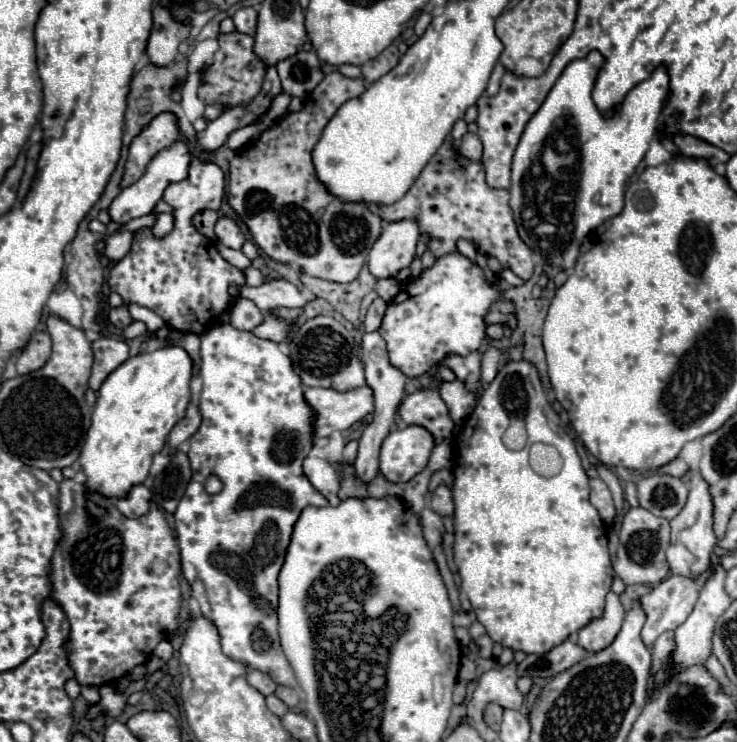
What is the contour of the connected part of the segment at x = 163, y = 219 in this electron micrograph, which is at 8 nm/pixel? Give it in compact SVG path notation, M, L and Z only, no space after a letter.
M158 214L156 222L154 222L154 226L150 230L152 230L152 234L156 238L162 238L172 230L172 224L174 224L174 218L170 214Z

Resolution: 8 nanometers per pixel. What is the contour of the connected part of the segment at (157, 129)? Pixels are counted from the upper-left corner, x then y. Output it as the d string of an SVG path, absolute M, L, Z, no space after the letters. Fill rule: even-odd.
M162 112L152 118L148 126L140 130L138 136L132 138L132 144L128 148L128 160L124 168L124 178L120 182L122 188L130 186L130 182L136 182L144 172L148 162L164 148L168 148L172 142L184 142L184 134L178 128L176 116L172 112Z

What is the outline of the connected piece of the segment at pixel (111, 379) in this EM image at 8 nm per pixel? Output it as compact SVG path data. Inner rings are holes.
M162 346L130 356L104 380L80 454L80 466L86 472L86 484L92 492L104 492L104 496L116 498L124 496L132 484L146 480L152 456L162 450L170 430L186 414L192 368L194 362L184 348Z

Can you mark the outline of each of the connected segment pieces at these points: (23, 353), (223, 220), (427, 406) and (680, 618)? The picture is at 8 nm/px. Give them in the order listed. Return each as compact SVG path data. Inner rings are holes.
M34 332L28 344L20 350L16 370L18 374L30 374L46 364L50 356L50 336L46 332Z
M220 216L220 218L216 220L214 232L216 232L218 240L220 240L224 246L228 246L228 248L240 250L240 246L242 246L244 240L246 240L244 234L242 234L242 230L238 228L238 224L236 224L230 216Z
M418 390L414 394L408 394L400 408L398 408L400 418L404 424L418 424L424 426L426 430L432 432L436 444L442 440L448 440L452 436L454 422L448 416L448 408L444 400L440 398L438 390Z
M708 568L696 580L694 578L682 578L682 576L668 576L658 586L654 586L648 594L638 598L638 602L640 602L640 606L642 606L644 614L646 614L646 622L644 622L644 628L642 628L642 640L644 640L644 644L648 648L654 646L656 638L662 632L676 630L688 618L688 612L692 612L692 608L696 604L696 596L700 592L700 584L704 584L704 580L708 578L708 572L712 572L712 568Z

